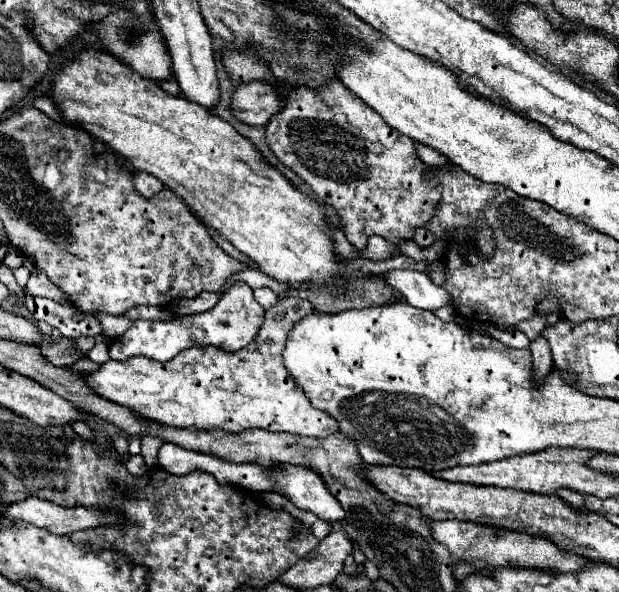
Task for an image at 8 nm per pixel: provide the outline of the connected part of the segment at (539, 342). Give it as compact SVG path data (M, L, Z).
M538 336L530 344L530 352L532 352L532 362L534 362L534 374L536 374L538 380L542 380L552 370L550 346L548 346L548 342L542 336Z

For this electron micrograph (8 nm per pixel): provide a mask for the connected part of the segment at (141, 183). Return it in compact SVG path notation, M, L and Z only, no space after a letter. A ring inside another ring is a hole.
M138 172L138 174L136 174L136 190L138 190L144 198L152 198L152 196L158 194L162 188L164 188L164 184L162 184L158 178L154 178L152 174L148 174L148 172Z

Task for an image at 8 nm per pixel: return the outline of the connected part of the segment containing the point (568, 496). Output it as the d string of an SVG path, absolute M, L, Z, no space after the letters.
M562 488L562 490L558 492L558 496L560 496L568 506L572 504L572 508L580 508L580 506L584 504L584 496L580 496L578 492L568 492L568 490Z

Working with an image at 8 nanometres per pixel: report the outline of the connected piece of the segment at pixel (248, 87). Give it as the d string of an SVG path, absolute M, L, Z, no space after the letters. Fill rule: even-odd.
M254 80L236 88L232 98L232 114L250 126L266 126L268 120L280 112L282 104L282 92L276 84Z

